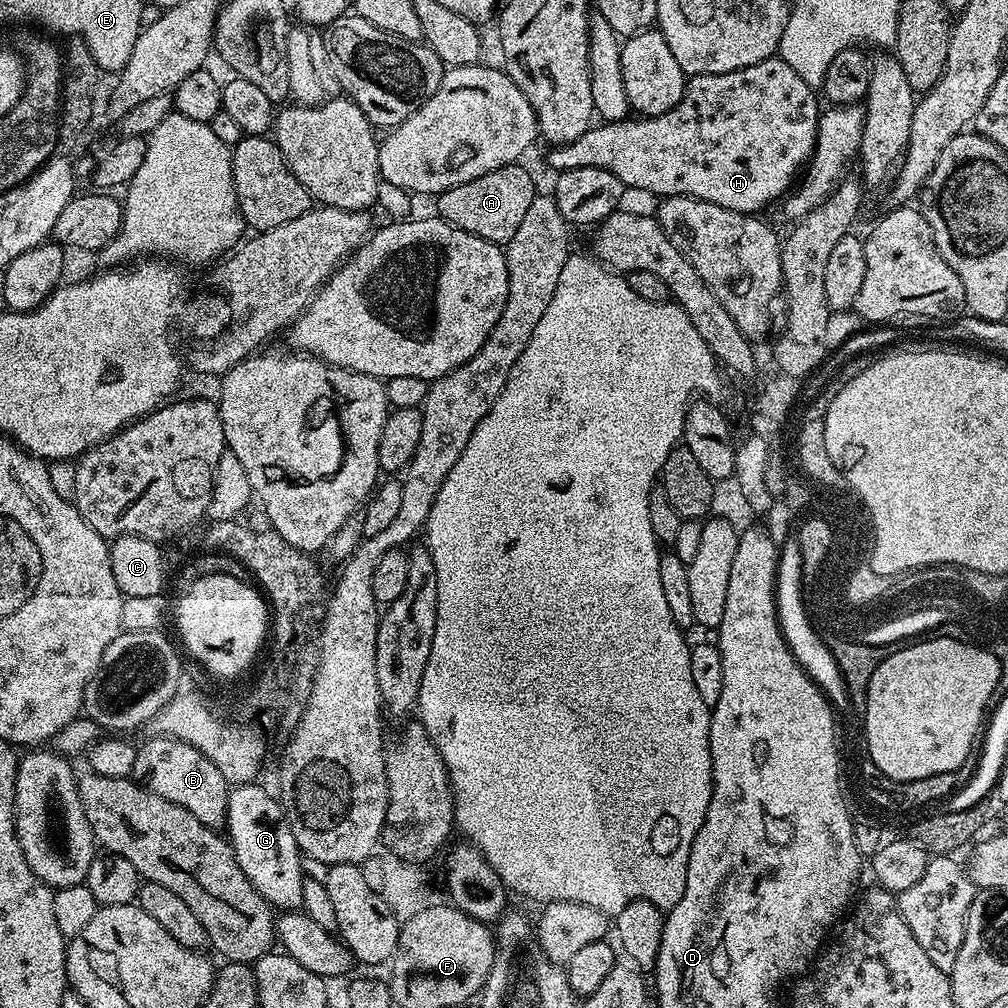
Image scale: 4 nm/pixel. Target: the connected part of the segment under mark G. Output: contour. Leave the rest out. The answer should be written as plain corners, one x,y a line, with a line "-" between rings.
256,782
238,784
229,791
226,839
232,845
238,866
242,866
242,874
250,878
254,890
262,894
264,901
281,913
294,912
304,907
302,882
306,869
300,865
302,853
279,799
258,785

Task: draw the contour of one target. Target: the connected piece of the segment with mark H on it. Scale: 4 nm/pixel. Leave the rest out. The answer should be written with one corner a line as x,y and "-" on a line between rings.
779,58
763,60
754,66
746,66
726,74
693,76
685,83
684,93
680,101
670,110
666,110
666,114
658,114
647,118
629,118
618,122
604,122
599,125
601,128
589,126
583,134
578,138
574,138
574,142
553,147
551,149
552,153
548,156
548,164
552,168
556,168
557,173
574,170
582,166
605,168
610,170
610,174
614,174
614,178
622,181
625,189
628,190
641,188
644,192
653,192
656,198
693,196
699,200
714,202
714,206
726,206
726,210
734,210
745,214
760,214
763,213
763,208
776,198
780,200
789,195
790,189
797,183
802,169
812,159
812,151
816,145
816,135
818,134
818,122
822,111
821,105
816,105
816,96
817,93
812,87
806,82
802,82
802,78
798,78
798,73
795,70
790,70
790,66
786,66
786,62

